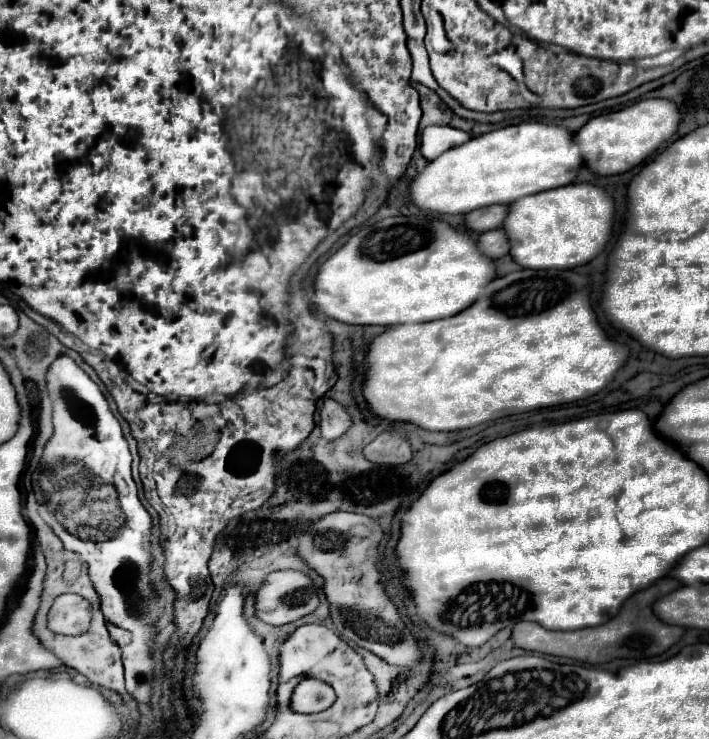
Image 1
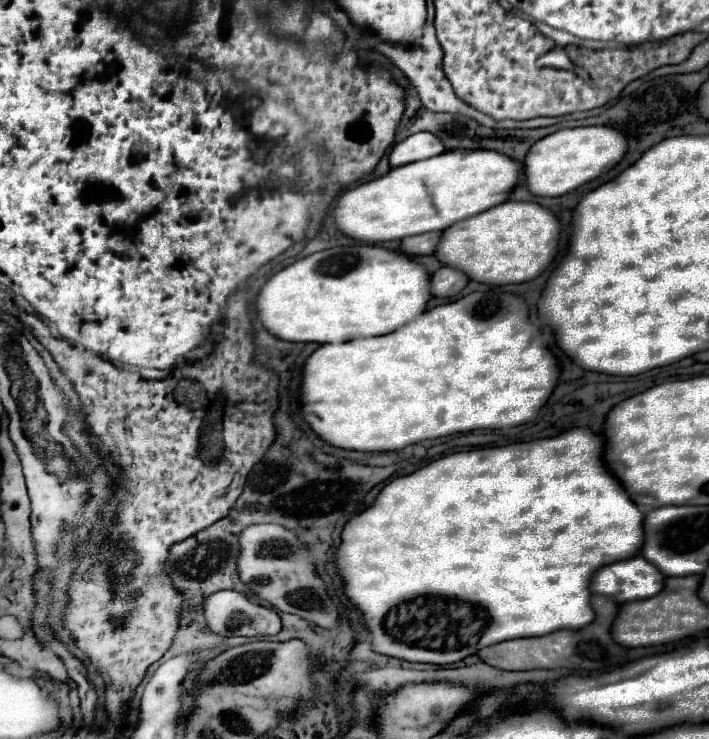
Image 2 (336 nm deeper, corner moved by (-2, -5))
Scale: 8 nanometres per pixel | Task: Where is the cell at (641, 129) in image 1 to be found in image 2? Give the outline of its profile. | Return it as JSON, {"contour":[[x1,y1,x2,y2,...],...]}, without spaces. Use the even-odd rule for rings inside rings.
{"contour":[[605,126,565,128,555,134,549,134,537,140,525,156,523,174,527,190,535,196,563,196,577,186,595,180,605,170,613,168,625,156,625,150,625,138,617,136,617,132]]}

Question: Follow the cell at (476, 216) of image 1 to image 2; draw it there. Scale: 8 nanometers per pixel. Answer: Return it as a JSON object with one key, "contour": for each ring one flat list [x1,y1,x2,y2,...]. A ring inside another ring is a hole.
{"contour":[[431,232,431,234,421,234,421,236,411,236,401,240,401,248,407,256,427,256,435,252,435,246,439,242,441,232]]}

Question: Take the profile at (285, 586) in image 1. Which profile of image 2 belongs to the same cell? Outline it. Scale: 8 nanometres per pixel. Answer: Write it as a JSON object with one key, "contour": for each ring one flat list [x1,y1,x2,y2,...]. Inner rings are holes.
{"contour":[[221,590,213,592,201,602,201,614,209,626,211,632,219,636,271,636,281,630,281,620,275,610,263,608,259,604,253,604,245,594,233,592,233,590]]}

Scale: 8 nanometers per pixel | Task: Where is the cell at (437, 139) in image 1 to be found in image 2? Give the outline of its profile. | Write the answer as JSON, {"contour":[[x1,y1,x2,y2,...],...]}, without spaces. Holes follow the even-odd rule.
{"contour":[[417,132,417,134,413,134,393,146,393,150,389,154,389,166,397,168,403,164,425,160,425,158,441,154,443,150,445,148,443,148,441,140,437,140,433,134]]}

